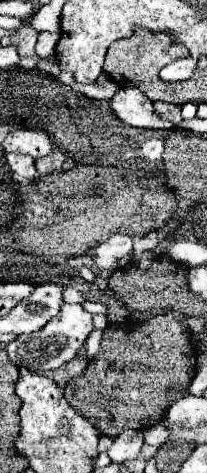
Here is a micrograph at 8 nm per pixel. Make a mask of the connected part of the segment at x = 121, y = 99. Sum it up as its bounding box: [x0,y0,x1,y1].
[110,87,176,129]

